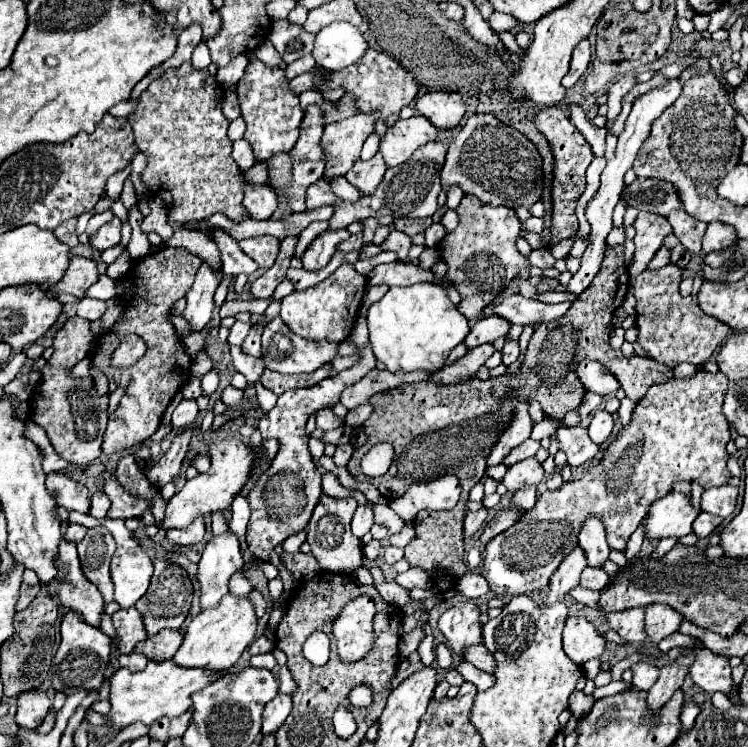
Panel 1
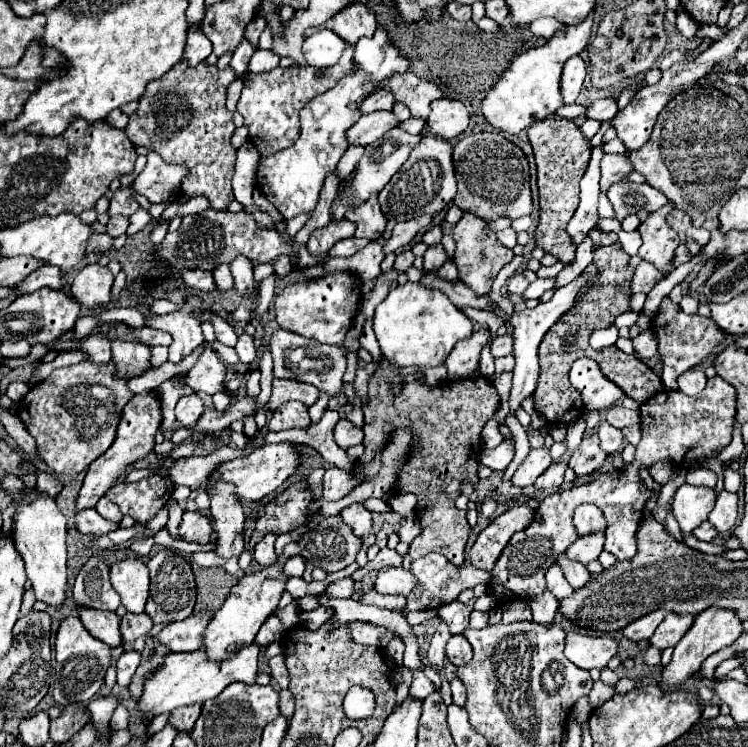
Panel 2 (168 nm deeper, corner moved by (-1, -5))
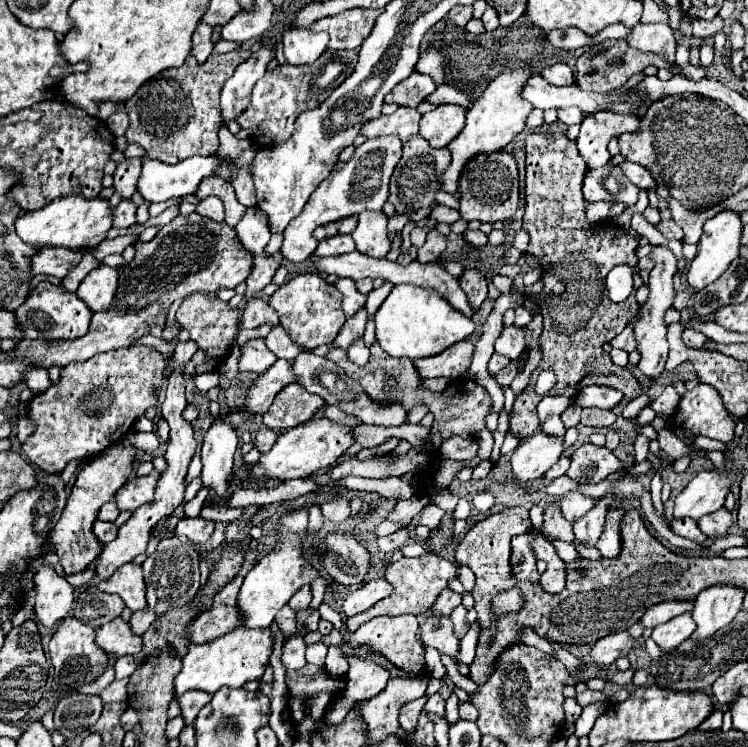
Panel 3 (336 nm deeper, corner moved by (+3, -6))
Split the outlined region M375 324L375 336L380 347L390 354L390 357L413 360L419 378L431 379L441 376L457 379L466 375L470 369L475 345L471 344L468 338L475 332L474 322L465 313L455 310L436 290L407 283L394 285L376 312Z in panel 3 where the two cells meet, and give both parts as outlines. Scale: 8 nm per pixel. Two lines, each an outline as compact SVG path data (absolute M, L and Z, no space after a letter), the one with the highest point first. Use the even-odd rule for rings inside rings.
M412 284L394 285L375 315L376 339L390 357L416 359L436 356L442 351L468 339L474 330L474 322L465 313L455 310L431 288Z
M468 339L449 346L441 354L413 361L419 378L451 377L462 378L470 369L475 345Z

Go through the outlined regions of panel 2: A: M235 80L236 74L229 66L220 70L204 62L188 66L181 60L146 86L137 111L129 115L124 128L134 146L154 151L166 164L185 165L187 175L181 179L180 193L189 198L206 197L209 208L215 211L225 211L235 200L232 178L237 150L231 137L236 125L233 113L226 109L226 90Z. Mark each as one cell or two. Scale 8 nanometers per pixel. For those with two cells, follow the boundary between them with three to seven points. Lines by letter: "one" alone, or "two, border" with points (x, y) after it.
A: one

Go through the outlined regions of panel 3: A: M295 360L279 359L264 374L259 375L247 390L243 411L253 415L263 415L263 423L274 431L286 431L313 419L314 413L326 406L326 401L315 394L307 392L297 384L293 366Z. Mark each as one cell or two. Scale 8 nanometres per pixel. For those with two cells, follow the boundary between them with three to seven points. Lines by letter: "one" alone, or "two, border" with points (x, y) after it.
A: two, border (296, 383), (293, 382), (286, 385), (275, 396), (269, 408), (262, 414)

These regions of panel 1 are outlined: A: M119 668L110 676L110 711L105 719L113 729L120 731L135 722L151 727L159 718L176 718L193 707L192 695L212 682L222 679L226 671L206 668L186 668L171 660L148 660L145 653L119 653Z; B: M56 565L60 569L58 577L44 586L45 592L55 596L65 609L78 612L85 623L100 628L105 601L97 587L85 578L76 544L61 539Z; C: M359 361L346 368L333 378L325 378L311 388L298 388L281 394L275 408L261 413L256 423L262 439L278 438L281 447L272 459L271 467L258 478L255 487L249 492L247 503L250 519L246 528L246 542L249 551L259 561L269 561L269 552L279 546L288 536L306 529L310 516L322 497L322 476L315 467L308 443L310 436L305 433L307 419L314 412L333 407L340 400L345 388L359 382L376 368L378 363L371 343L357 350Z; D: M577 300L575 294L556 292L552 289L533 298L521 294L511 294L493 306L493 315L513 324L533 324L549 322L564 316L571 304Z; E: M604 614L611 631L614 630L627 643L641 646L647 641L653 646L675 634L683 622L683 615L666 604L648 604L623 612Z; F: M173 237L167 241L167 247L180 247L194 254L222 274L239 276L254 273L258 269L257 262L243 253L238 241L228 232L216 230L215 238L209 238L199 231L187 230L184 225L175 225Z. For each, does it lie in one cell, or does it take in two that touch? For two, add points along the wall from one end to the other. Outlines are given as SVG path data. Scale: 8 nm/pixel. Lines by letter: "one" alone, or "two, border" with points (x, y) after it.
A: two, border (148, 660), (145, 667), (139, 671), (119, 667)
B: one
C: one
D: two, border (534, 299), (546, 303), (558, 303), (561, 301), (569, 301), (571, 303)
E: two, border (645, 607), (644, 629), (648, 640)
F: two, border (214, 239), (219, 250), (221, 271)

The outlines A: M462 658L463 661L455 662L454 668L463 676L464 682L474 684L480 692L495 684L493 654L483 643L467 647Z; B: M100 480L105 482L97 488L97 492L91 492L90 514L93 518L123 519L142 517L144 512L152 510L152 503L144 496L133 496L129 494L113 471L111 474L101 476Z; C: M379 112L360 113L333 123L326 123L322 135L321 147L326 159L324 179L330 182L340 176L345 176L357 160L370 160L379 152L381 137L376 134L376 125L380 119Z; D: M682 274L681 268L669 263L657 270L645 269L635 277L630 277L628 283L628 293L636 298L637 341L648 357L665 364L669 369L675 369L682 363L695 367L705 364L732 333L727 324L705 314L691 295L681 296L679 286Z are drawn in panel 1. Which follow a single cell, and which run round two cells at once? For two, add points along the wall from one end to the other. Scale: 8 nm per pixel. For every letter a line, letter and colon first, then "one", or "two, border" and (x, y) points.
A: two, border (464, 660), (478, 668), (491, 674)
B: two, border (100, 486), (109, 500), (107, 516)
C: two, border (375, 132), (371, 133), (364, 140), (359, 152), (360, 159)
D: one

